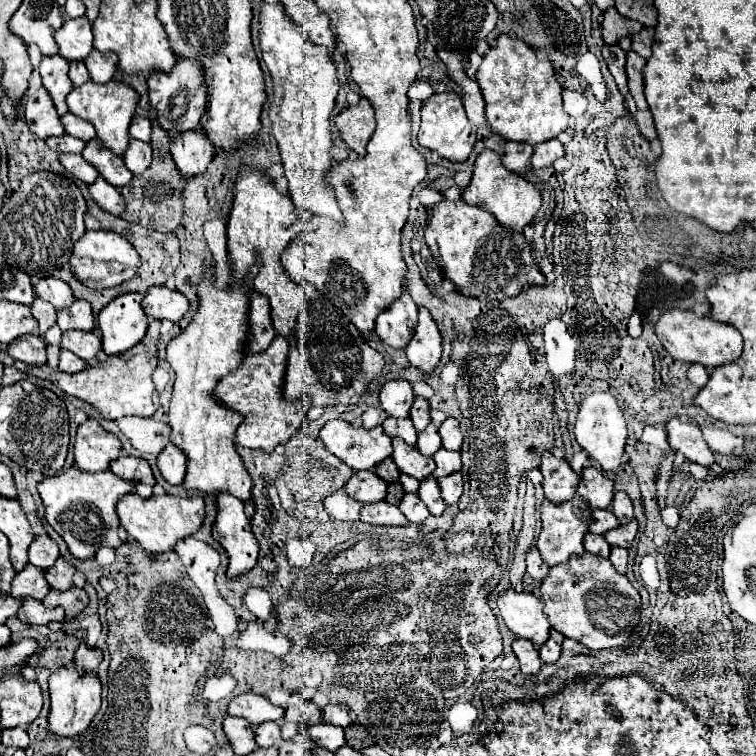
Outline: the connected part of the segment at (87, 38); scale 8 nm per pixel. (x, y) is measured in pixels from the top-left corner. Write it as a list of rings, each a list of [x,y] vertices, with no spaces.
[[[86,17],[68,19],[58,31],[56,31],[56,43],[60,49],[60,55],[68,61],[82,61],[86,55],[94,49],[92,45],[94,33],[92,23]]]

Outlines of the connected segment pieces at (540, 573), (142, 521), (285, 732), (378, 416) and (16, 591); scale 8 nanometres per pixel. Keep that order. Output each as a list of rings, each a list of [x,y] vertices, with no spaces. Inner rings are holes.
[[[532,547],[528,551],[526,565],[528,565],[528,573],[532,575],[534,581],[542,581],[546,577],[546,573],[548,573],[548,565],[542,561],[542,557],[540,557],[540,553],[538,553],[536,547]]]
[[[126,493],[118,499],[116,505],[120,525],[150,553],[166,553],[172,551],[176,541],[194,535],[206,517],[204,499],[202,497],[174,497],[174,495],[152,495],[150,499],[142,499],[136,493]]]
[[[292,693],[286,715],[282,719],[282,737],[292,737],[318,721],[322,721],[322,709],[316,703],[304,699],[302,695]]]
[[[368,407],[364,413],[362,413],[362,427],[366,429],[372,429],[376,425],[382,425],[382,421],[386,419],[386,411],[382,411],[382,407]]]
[[[26,563],[26,567],[16,573],[16,579],[12,581],[12,597],[24,599],[24,597],[34,597],[38,601],[44,599],[44,595],[50,591],[44,571],[38,571],[32,563]]]

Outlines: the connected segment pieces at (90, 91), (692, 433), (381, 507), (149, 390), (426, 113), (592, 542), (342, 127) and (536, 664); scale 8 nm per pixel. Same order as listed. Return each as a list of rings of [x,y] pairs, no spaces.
[[[114,79],[104,85],[94,83],[94,81],[86,81],[82,87],[74,87],[70,91],[70,95],[66,97],[70,113],[82,117],[84,121],[90,121],[96,127],[98,139],[102,139],[102,143],[120,157],[126,151],[128,141],[130,141],[128,127],[130,127],[130,121],[132,121],[134,111],[138,107],[138,101],[140,101],[140,95],[128,83],[114,81]]]
[[[670,419],[666,423],[668,429],[668,443],[674,451],[680,451],[688,461],[694,461],[704,467],[712,467],[714,453],[704,441],[702,429],[690,421]]]
[[[388,501],[364,505],[360,519],[366,523],[372,523],[372,525],[406,525],[408,523],[408,519],[402,515],[402,511]]]
[[[154,319],[150,323],[148,333],[142,339],[142,343],[134,345],[130,351],[126,351],[122,355],[106,357],[104,361],[98,361],[96,365],[90,365],[80,373],[52,371],[48,365],[26,367],[26,373],[34,375],[34,377],[56,381],[64,393],[74,395],[74,397],[94,405],[96,409],[100,409],[100,413],[106,419],[120,419],[120,417],[128,417],[128,415],[152,417],[156,413],[156,405],[152,401],[154,385],[152,385],[150,377],[152,377],[152,371],[156,369],[156,347],[154,347],[154,343],[156,343],[158,335],[160,335],[160,321]]]
[[[450,91],[440,93],[440,95],[434,93],[430,99],[424,101],[418,143],[426,149],[438,151],[442,157],[446,157],[450,161],[462,163],[468,159],[468,155],[476,143],[476,127],[468,121],[468,117],[464,113],[462,97],[458,93],[450,93]]]
[[[588,533],[584,537],[584,547],[588,553],[594,553],[598,557],[608,557],[610,555],[610,545],[606,543],[604,535],[594,535],[594,533]]]
[[[362,97],[358,105],[352,105],[344,109],[340,115],[336,115],[334,123],[346,145],[354,149],[358,155],[364,155],[366,153],[364,147],[376,129],[374,105],[370,103],[370,99]]]
[[[516,639],[512,643],[512,649],[514,649],[514,653],[516,653],[518,661],[520,661],[522,673],[528,675],[528,677],[538,675],[538,671],[542,667],[542,661],[540,661],[540,655],[538,655],[536,647],[530,641],[526,641],[526,639]]]

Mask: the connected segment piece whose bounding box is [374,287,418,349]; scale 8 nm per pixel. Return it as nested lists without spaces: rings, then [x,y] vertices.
[[[404,287],[400,299],[394,301],[386,311],[382,311],[382,315],[378,315],[374,333],[386,345],[394,349],[404,349],[406,343],[410,341],[410,335],[414,335],[416,317],[418,307],[414,305],[414,301],[408,295],[408,289]]]

